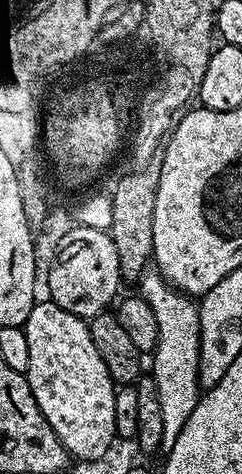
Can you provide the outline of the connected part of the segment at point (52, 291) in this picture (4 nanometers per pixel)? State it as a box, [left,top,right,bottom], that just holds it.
[48,224,122,319]

